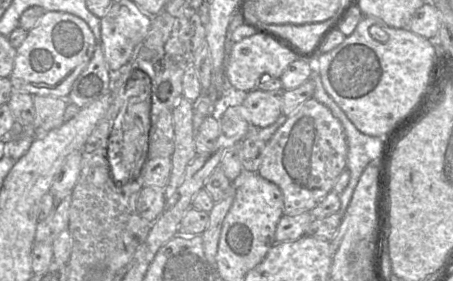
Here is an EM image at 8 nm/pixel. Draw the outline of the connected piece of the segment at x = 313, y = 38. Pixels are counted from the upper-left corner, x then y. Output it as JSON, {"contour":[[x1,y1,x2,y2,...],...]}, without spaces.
{"contour":[[333,16,324,22,303,25,284,24,262,25,258,27,272,31,272,33,289,42,297,50,306,52,314,47,320,34,334,21,335,18,336,17]]}

